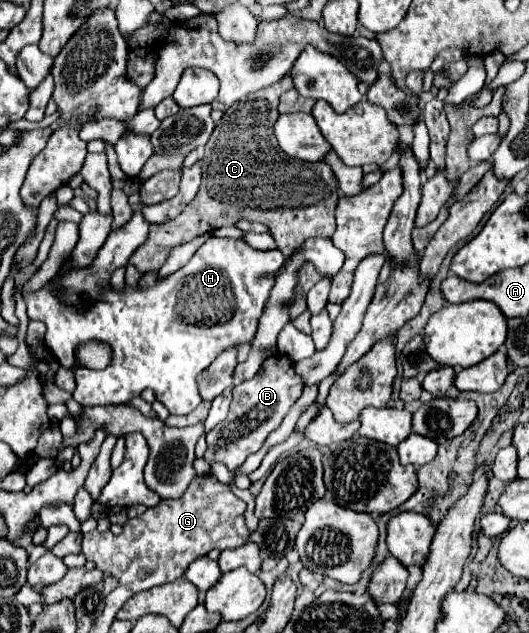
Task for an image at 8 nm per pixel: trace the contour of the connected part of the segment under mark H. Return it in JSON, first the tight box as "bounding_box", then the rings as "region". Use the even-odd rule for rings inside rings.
{"bounding_box":[24,237,284,415],"region":[[[210,237],[196,253],[194,257],[176,273],[158,279],[152,287],[140,287],[140,285],[124,285],[122,291],[104,289],[100,297],[90,303],[88,307],[78,309],[76,305],[68,305],[62,297],[64,291],[60,287],[60,277],[70,273],[72,267],[72,255],[66,257],[56,277],[52,277],[42,289],[30,291],[24,295],[28,317],[38,319],[46,325],[44,335],[44,347],[52,351],[52,355],[58,359],[62,367],[76,371],[76,389],[72,397],[82,405],[120,405],[134,397],[138,397],[144,389],[154,389],[156,399],[164,403],[164,407],[172,415],[188,415],[192,413],[202,397],[198,393],[196,377],[200,371],[204,371],[224,349],[232,345],[240,345],[244,341],[252,341],[256,333],[258,319],[262,315],[262,309],[270,297],[270,289],[274,285],[274,273],[284,265],[284,255],[278,249],[272,251],[258,251],[252,249],[244,241],[236,239],[218,239]],[[88,339],[100,339],[110,343],[114,351],[114,359],[108,369],[104,371],[92,371],[84,367],[74,367],[74,349],[78,343],[84,343]]]}

